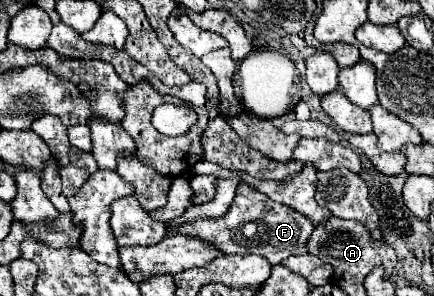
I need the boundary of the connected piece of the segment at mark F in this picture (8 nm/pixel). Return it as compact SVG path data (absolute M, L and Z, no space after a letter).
M244 182L238 184L236 198L228 214L216 220L194 220L178 228L180 234L202 238L226 254L260 254L268 258L270 264L280 264L288 256L306 254L306 240L310 238L312 230L314 224L300 212L288 208L286 204L276 204L274 200Z

